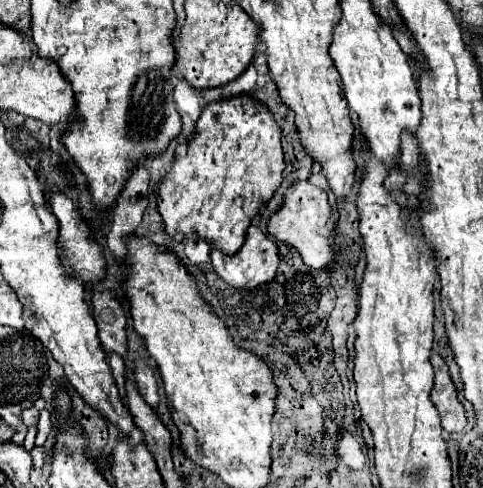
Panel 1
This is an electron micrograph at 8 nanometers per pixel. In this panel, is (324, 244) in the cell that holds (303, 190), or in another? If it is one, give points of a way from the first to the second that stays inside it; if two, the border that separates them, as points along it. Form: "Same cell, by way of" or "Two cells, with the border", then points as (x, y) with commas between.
Same cell, by way of (305, 211), (319, 243)

